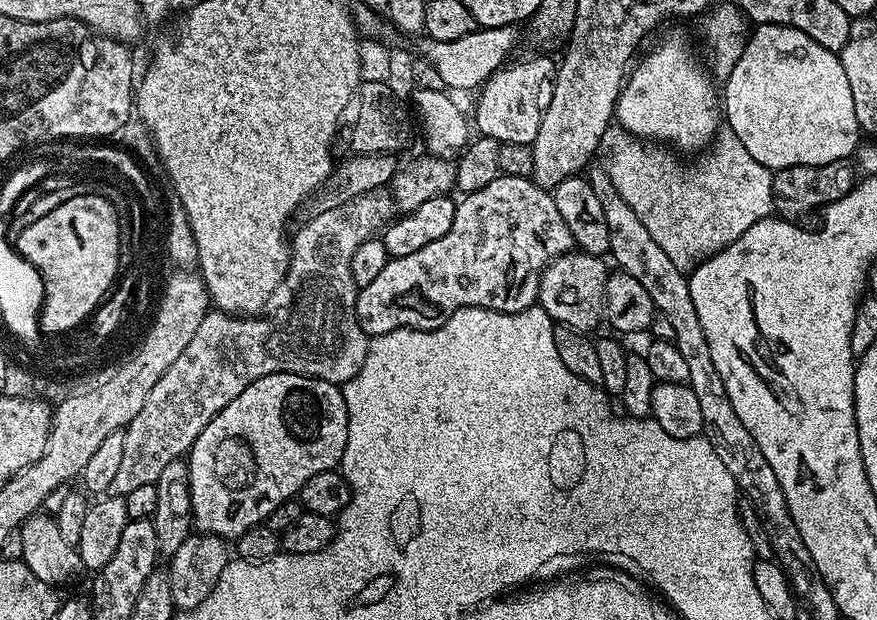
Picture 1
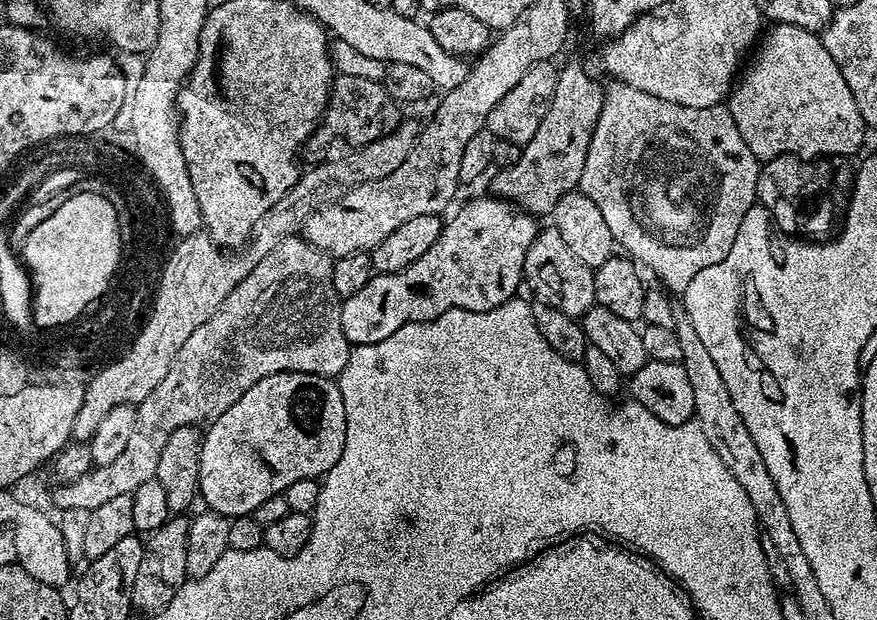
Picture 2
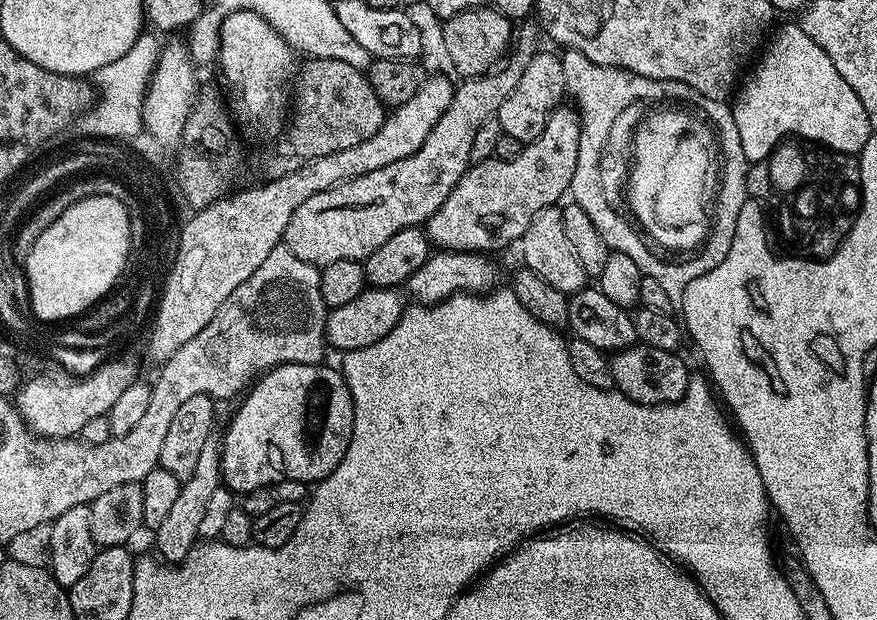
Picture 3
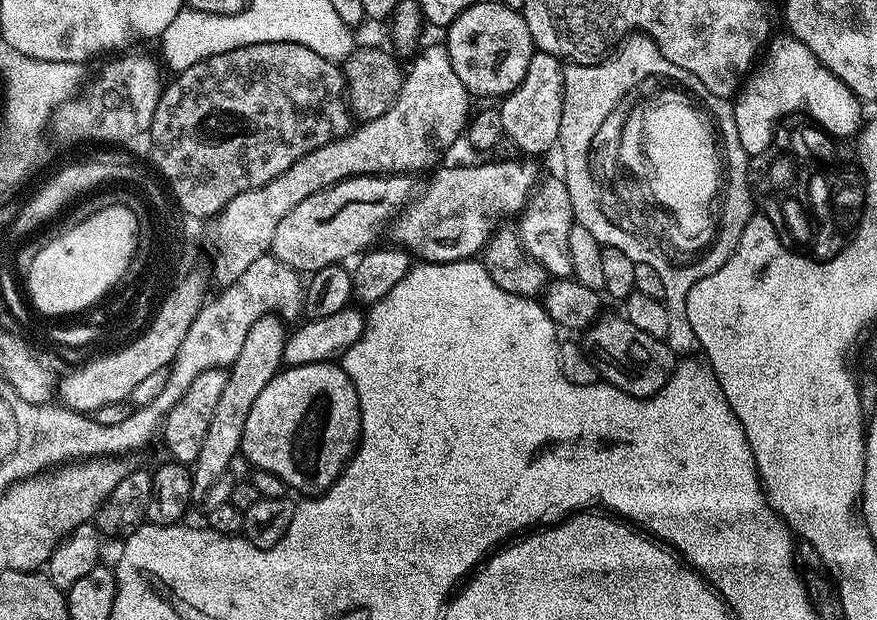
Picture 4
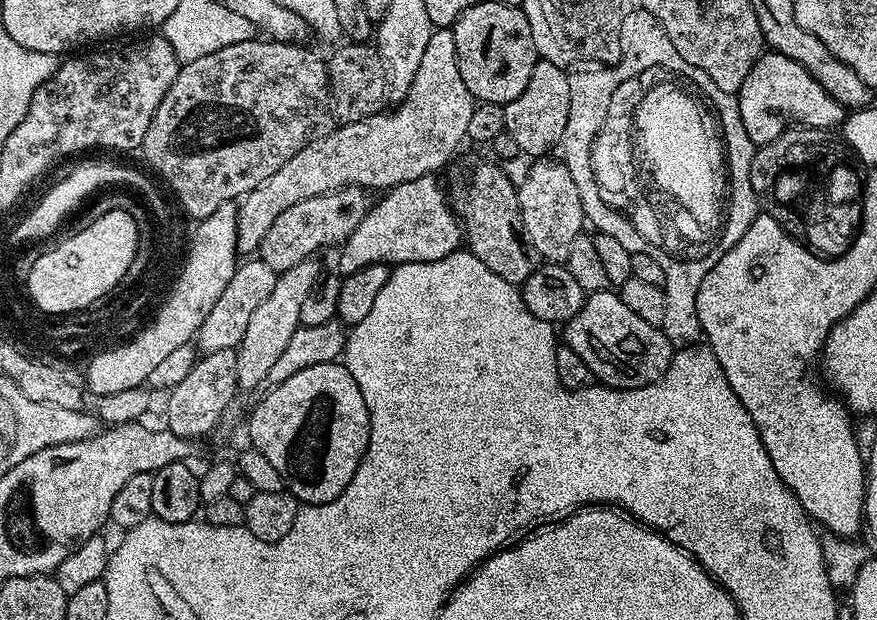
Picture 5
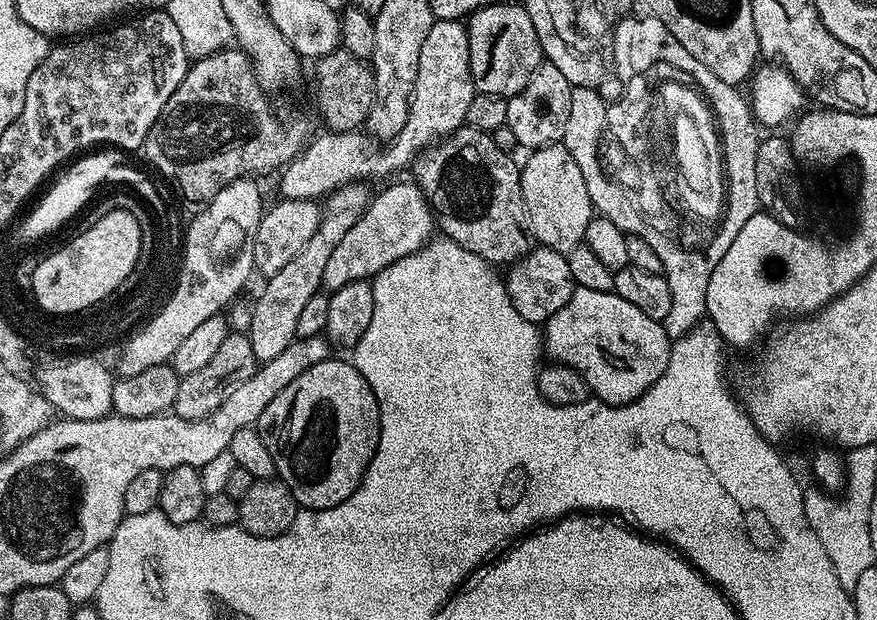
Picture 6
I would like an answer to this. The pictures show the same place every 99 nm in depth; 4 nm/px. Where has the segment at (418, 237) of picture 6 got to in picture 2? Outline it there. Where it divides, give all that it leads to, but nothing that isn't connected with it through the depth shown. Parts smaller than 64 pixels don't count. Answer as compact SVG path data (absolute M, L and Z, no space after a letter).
M568 64L561 67L556 74L556 89L554 98L546 110L546 118L542 118L542 126L538 126L538 134L530 138L528 144L523 145L523 152L518 162L509 168L499 169L492 180L491 191L501 200L515 204L518 208L523 208L525 212L532 213L537 218L555 213L558 202L567 192L575 192L580 187L582 178L582 166L586 166L586 154L590 150L590 138L594 138L594 126L602 114L602 106L606 99L605 89L600 88L596 80L588 77L588 72L584 68L579 68L576 64Z

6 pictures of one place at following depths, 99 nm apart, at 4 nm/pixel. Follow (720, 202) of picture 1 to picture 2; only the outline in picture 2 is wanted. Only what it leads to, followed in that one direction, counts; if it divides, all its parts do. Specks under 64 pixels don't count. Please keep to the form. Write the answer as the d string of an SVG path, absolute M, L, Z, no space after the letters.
M611 81L609 85L606 88L602 114L594 126L594 138L590 138L586 166L582 166L579 191L584 192L586 198L592 199L594 206L598 206L598 211L602 213L606 226L610 226L610 234L616 240L617 245L637 265L645 269L648 267L661 280L657 281L669 293L682 294L686 286L694 282L694 274L706 270L706 266L714 266L714 262L722 262L722 258L730 254L730 246L734 246L734 238L738 238L738 226L742 226L742 218L746 218L746 214L757 203L756 183L761 161L757 160L756 155L748 149L742 134L738 134L738 126L727 107L691 108L684 106L684 110L689 110L688 116L704 116L704 120L708 120L708 124L716 124L716 128L724 124L724 132L712 132L712 140L716 140L716 144L732 144L732 148L740 152L740 156L736 156L736 172L740 172L740 164L744 164L744 172L748 172L748 201L751 204L718 204L722 196L724 174L714 164L712 156L704 152L702 148L698 146L670 148L664 142L660 142L654 132L646 140L638 140L638 142L632 140L622 152L618 152L616 144L620 144L620 140L628 136L628 132L636 132L636 128L640 128L640 132L648 132L648 128L656 128L656 124L660 124L660 132L668 132L668 120L672 120L672 128L676 128L676 116L680 116L680 112L676 112L676 104L672 104L669 100L659 100L620 81Z

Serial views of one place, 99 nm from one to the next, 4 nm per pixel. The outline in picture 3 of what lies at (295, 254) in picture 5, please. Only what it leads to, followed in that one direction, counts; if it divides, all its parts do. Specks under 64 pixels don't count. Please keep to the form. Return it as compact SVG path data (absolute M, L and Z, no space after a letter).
M535 23L533 24L524 24L521 28L519 25L515 29L510 51L496 67L480 76L461 79L459 81L461 84L455 85L450 98L450 106L446 106L446 112L438 118L434 130L430 130L429 136L426 137L426 142L422 142L420 149L410 154L410 158L390 162L390 166L382 166L382 170L370 170L370 174L362 174L353 180L343 180L330 190L322 190L306 198L306 202L302 202L298 210L294 210L286 226L282 241L283 247L298 254L302 262L310 262L317 266L339 260L363 262L367 256L374 254L374 250L378 250L378 246L382 246L382 242L386 242L386 238L390 238L390 234L398 234L398 230L415 228L427 222L436 213L438 206L442 206L442 202L450 198L450 190L454 190L454 186L470 166L470 145L474 143L474 134L478 134L478 126L482 126L482 122L495 117L502 102L510 98L510 90L518 86L518 78L522 78L522 70L526 70L530 58L534 58L534 54L541 47L541 29Z

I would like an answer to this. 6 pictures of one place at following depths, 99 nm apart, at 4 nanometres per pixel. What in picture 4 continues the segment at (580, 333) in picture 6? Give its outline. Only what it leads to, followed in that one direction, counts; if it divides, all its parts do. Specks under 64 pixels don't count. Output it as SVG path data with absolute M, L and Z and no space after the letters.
M623 318L597 321L587 329L586 336L587 347L601 377L631 396L647 398L661 392L668 385L668 379L678 363L676 353L668 349L664 340L650 338L650 334L638 330L638 326Z

